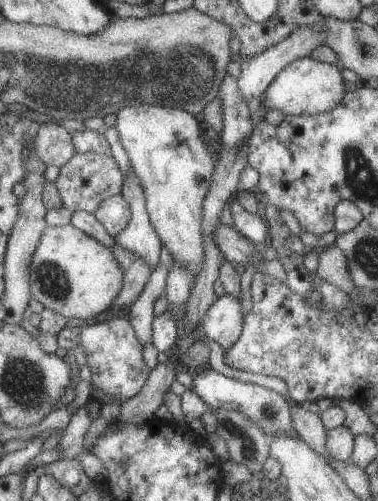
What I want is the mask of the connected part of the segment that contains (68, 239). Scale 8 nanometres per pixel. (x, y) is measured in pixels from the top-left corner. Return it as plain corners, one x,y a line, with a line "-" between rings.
70,224
42,229
29,267
30,296
67,319
85,321
110,309
123,283
111,249

